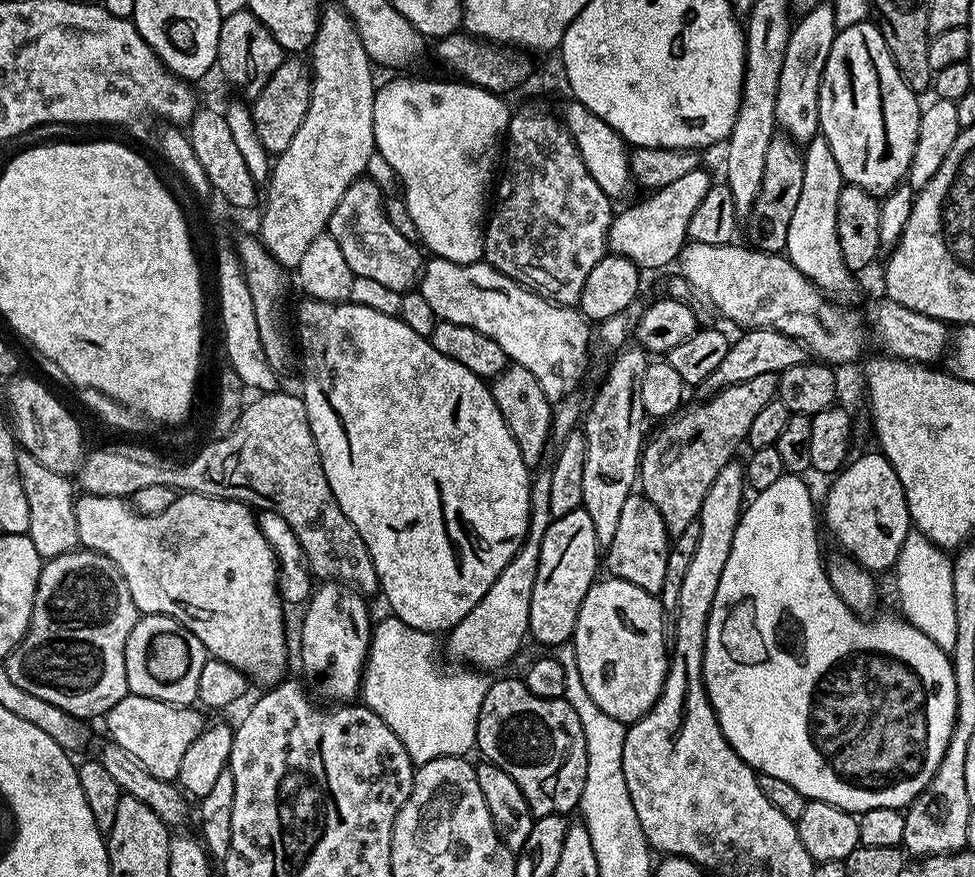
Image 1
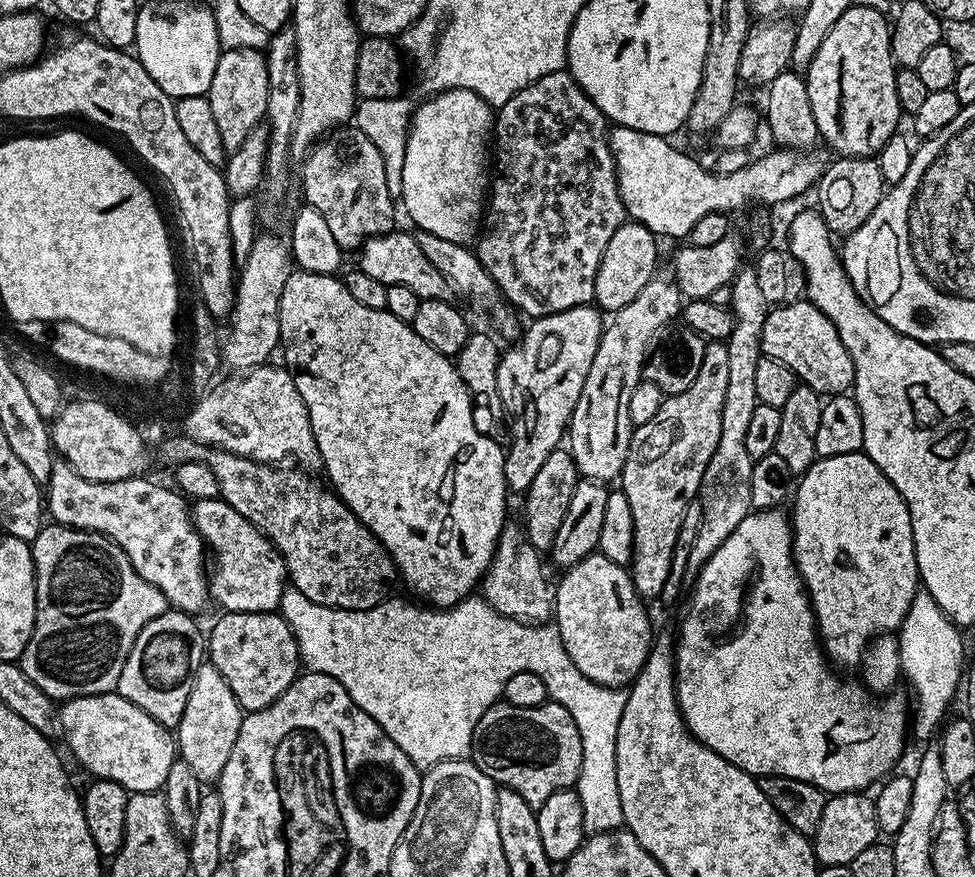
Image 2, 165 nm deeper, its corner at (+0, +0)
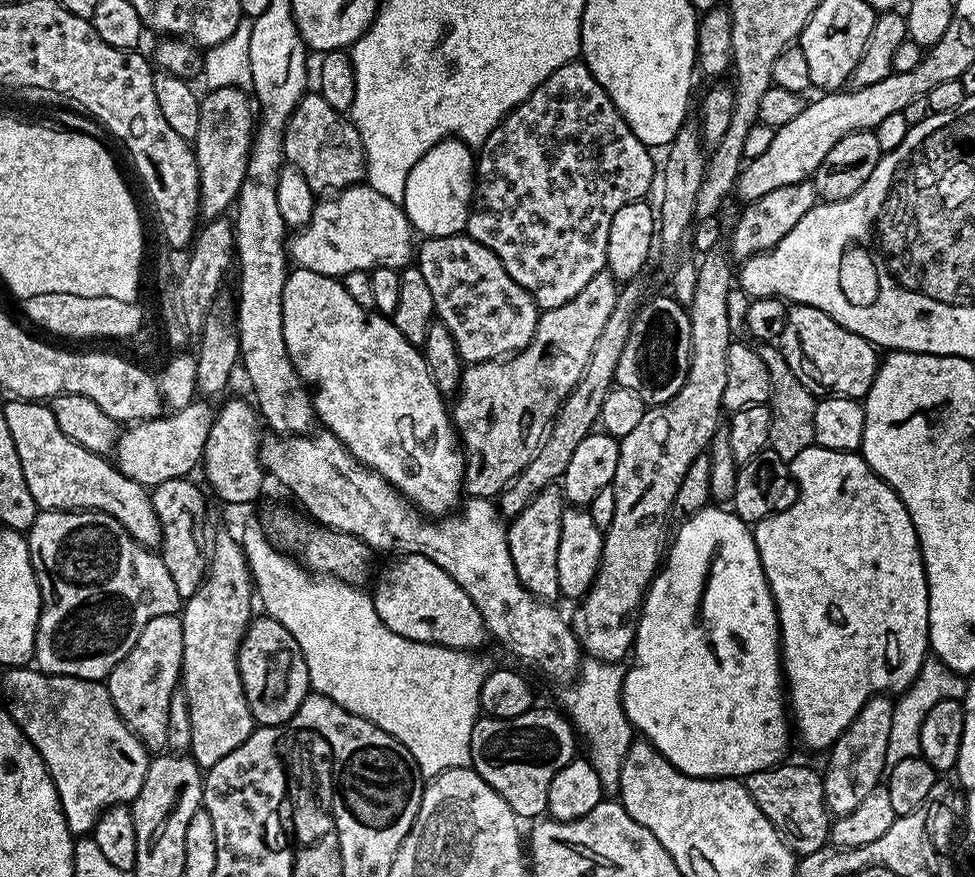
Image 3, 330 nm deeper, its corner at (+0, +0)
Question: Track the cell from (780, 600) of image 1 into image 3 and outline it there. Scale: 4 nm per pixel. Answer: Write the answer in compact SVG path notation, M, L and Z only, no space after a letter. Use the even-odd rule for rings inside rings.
M709 506L704 508L701 512L696 512L693 516L687 517L683 521L684 525L676 532L676 541L671 541L670 547L667 549L666 555L662 560L662 567L655 576L652 577L652 583L648 585L643 597L640 610L638 613L638 619L636 622L636 638L634 641L634 657L636 661L632 665L627 665L624 674L624 685L620 691L620 697L622 698L622 706L624 712L628 716L628 721L631 722L633 729L637 733L642 734L643 739L647 740L649 744L653 744L656 749L668 759L672 765L678 769L682 774L687 776L730 776L733 778L743 778L754 774L758 770L766 770L767 768L775 768L777 764L781 763L785 759L784 756L788 752L788 732L790 736L790 712L786 707L786 688L782 683L782 661L780 658L780 619L776 613L776 603L772 597L772 591L770 586L766 582L766 574L762 570L762 562L758 558L758 546L756 545L756 537L753 529L749 525L743 524L738 519L735 512L729 510L724 506Z

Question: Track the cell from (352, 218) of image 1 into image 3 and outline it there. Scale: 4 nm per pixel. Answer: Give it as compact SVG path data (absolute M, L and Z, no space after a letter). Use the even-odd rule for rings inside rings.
M316 90L309 91L301 98L294 114L288 119L288 125L284 127L284 158L289 165L295 166L302 173L306 182L310 182L313 192L317 194L343 192L345 188L361 183L366 176L364 147L356 125L345 113L330 106L326 98L320 96Z

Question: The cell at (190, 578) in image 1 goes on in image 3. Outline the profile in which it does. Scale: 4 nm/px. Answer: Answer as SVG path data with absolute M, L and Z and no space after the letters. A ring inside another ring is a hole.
M19 398L9 401L2 411L6 414L6 426L10 426L10 438L14 438L14 450L18 450L22 474L37 509L105 512L118 518L145 548L155 549L159 545L158 514L154 514L152 498L145 485L122 474L111 459L66 438L66 434L58 430L58 422L54 422L54 414L47 403L25 402Z

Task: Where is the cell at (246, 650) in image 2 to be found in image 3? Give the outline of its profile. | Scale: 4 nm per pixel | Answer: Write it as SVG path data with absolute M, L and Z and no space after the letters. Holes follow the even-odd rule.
M260 614L249 622L236 661L242 690L257 725L278 726L286 722L310 694L306 658L302 658L294 634L270 615Z

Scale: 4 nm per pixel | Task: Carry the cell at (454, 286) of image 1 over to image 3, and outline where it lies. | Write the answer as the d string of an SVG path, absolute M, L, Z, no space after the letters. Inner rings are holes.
M367 182L354 184L343 192L321 199L312 211L308 225L293 236L296 237L293 240L291 237L287 249L295 267L337 278L343 278L354 270L366 273L374 268L399 270L414 256L414 229L403 207L390 202L390 198L382 198L382 194Z

